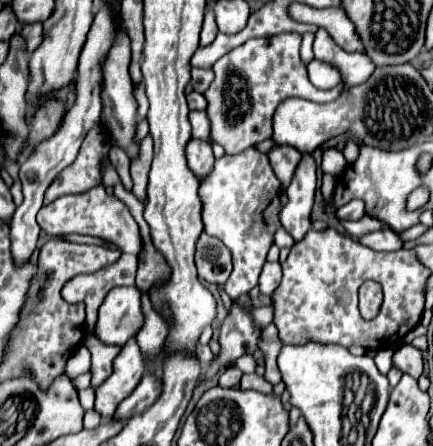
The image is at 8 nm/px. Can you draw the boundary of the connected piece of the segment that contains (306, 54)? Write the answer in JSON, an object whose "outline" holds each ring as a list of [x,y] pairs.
{"outline":[[[303,34],[303,46],[301,46],[301,60],[305,64],[309,64],[309,60],[315,58],[313,56],[313,34]]]}

